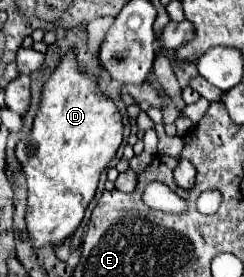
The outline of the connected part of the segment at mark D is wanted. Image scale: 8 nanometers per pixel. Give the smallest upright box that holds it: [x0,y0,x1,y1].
[16,51,124,247]

